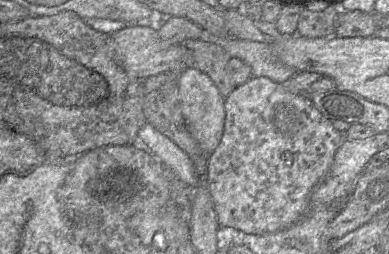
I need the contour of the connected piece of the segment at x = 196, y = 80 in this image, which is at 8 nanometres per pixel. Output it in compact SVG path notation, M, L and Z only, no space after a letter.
M186 68L178 75L178 90L181 111L192 137L207 155L219 145L225 122L225 98L220 94L213 81L203 72Z

